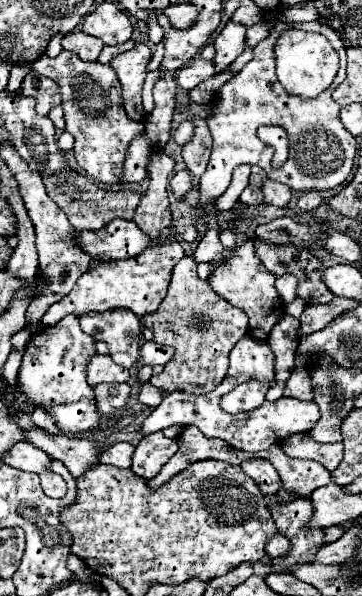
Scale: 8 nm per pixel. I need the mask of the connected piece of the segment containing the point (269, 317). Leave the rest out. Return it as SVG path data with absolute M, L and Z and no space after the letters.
M248 238L248 240L240 242L238 248L230 256L226 256L222 264L216 266L214 274L210 276L210 286L220 298L228 300L232 306L242 308L248 314L250 338L264 342L270 336L270 330L278 324L278 320L284 314L284 302L278 298L274 280L276 280L276 276L270 274L264 268L264 264L258 260L258 256L254 252L254 242Z

